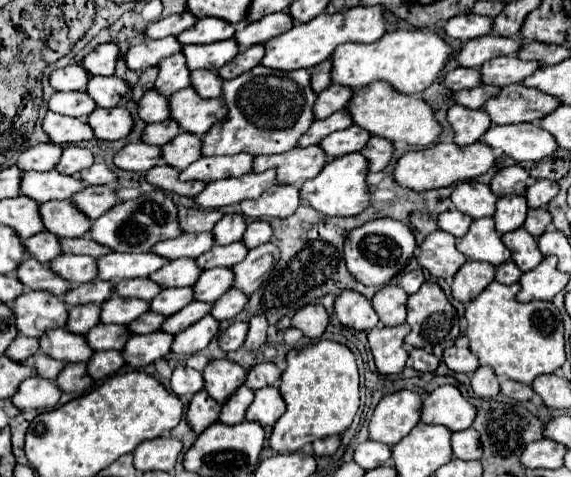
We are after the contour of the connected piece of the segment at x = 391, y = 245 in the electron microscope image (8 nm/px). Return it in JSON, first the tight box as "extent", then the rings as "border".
{"extent":[344,218,416,286],"border":[[[380,218],[370,220],[348,234],[344,242],[344,260],[348,272],[364,286],[384,286],[406,268],[408,260],[414,254],[414,248],[416,248],[414,234],[404,222],[392,218]]]}

